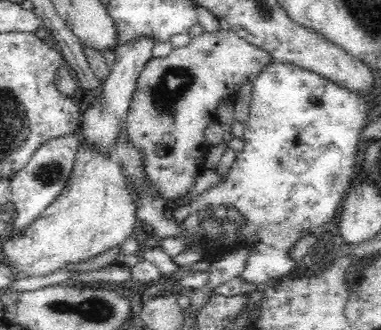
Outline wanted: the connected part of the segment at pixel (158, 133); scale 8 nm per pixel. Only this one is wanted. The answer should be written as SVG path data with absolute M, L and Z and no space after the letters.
M231 30L205 31L201 36L194 37L188 45L173 47L168 56L149 59L136 80L136 90L124 121L124 132L128 141L142 154L146 180L151 182L165 202L183 198L192 190L197 176L203 171L205 154L211 147L205 142L205 128L219 122L217 107L220 102L232 103L245 80L250 78L252 82L273 61L275 58L268 52L243 41Z

